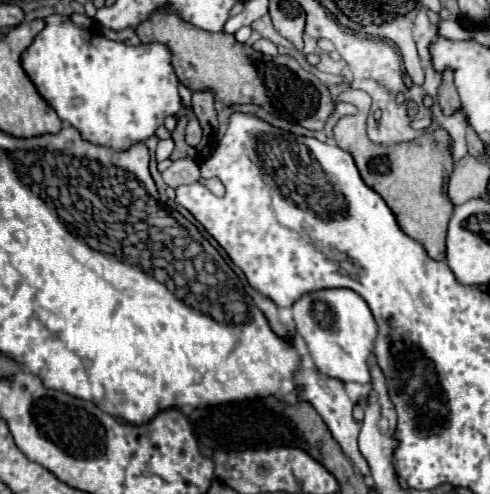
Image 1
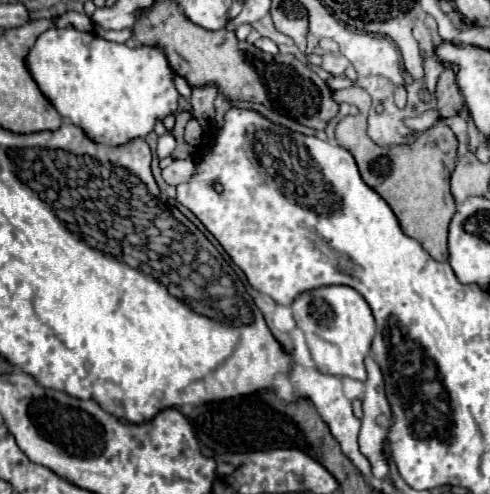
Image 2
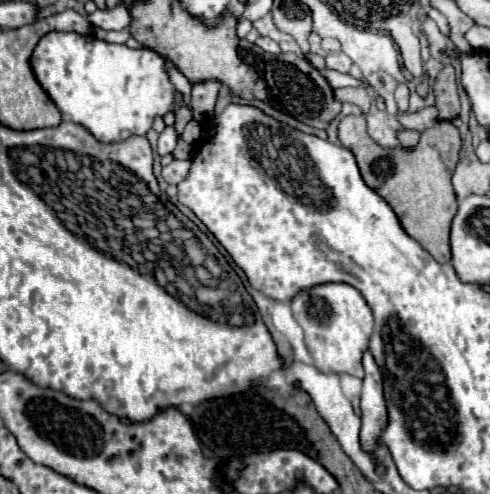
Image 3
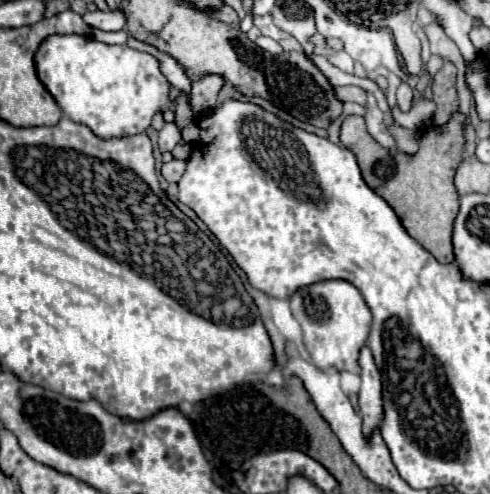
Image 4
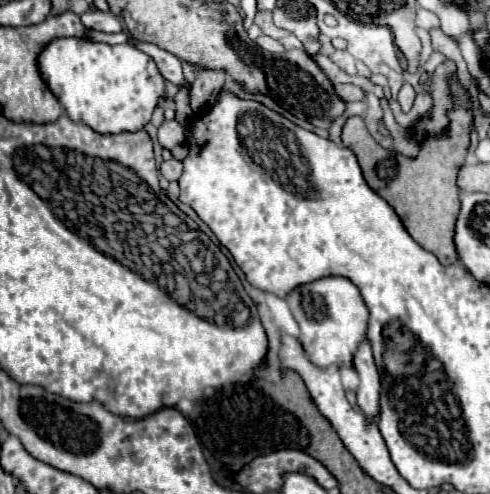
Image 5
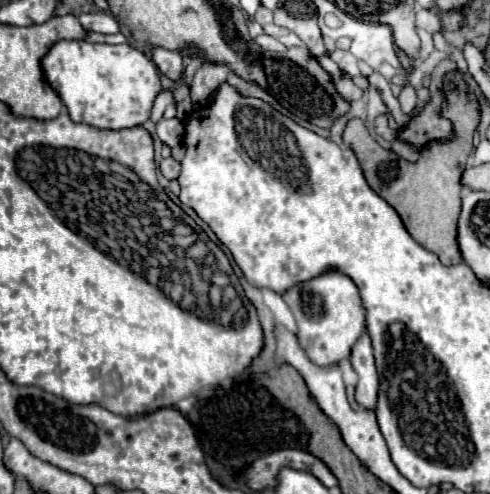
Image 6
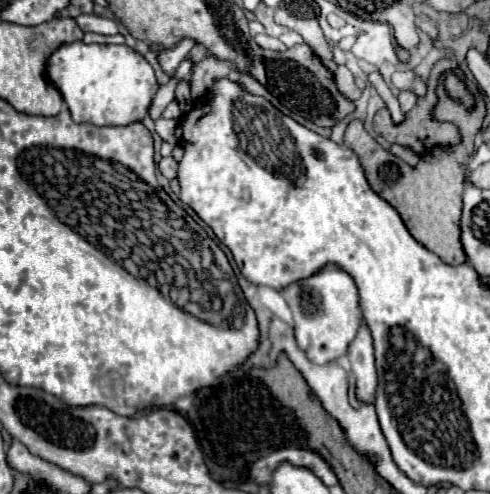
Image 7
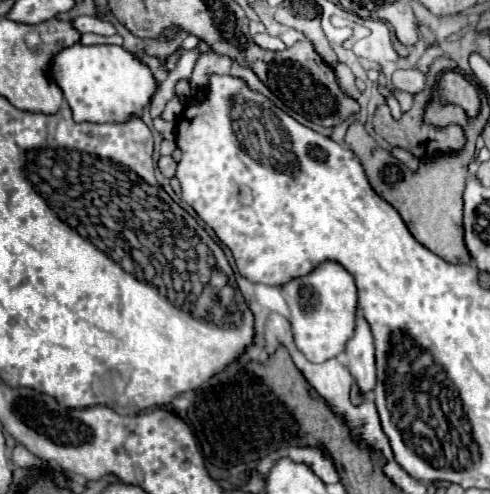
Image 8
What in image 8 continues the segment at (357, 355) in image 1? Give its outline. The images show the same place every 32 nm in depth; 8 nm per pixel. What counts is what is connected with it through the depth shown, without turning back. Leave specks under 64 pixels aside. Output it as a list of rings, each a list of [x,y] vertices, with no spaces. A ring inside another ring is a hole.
[[[324,262],[308,276],[284,284],[282,296],[290,306],[290,324],[296,346],[308,360],[320,364],[344,352],[344,344],[348,344],[356,330],[358,316],[358,292],[350,272],[346,272],[338,262]]]

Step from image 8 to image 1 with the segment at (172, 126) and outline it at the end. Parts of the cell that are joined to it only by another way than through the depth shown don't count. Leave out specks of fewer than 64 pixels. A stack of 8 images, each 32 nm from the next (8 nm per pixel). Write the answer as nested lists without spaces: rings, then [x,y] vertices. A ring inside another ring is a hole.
[[[160,140],[158,142],[158,148],[156,148],[156,162],[166,160],[172,154],[172,148],[174,148],[174,142],[172,140]]]

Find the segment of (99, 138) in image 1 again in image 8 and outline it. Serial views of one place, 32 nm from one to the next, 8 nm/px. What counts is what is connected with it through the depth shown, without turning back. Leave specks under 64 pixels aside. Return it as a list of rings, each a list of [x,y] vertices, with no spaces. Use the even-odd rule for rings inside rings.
[[[76,42],[50,60],[50,72],[60,90],[66,92],[66,102],[76,122],[114,124],[142,118],[144,106],[158,88],[152,70],[124,46],[84,46]]]

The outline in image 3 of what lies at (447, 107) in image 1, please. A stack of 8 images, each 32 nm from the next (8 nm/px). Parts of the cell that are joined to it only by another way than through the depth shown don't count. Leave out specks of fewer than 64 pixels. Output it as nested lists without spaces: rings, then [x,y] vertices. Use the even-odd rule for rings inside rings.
[[[446,66],[434,84],[434,96],[436,96],[436,108],[438,108],[438,118],[440,120],[450,120],[454,116],[458,116],[458,86],[456,86],[456,76],[454,76],[454,68]]]

